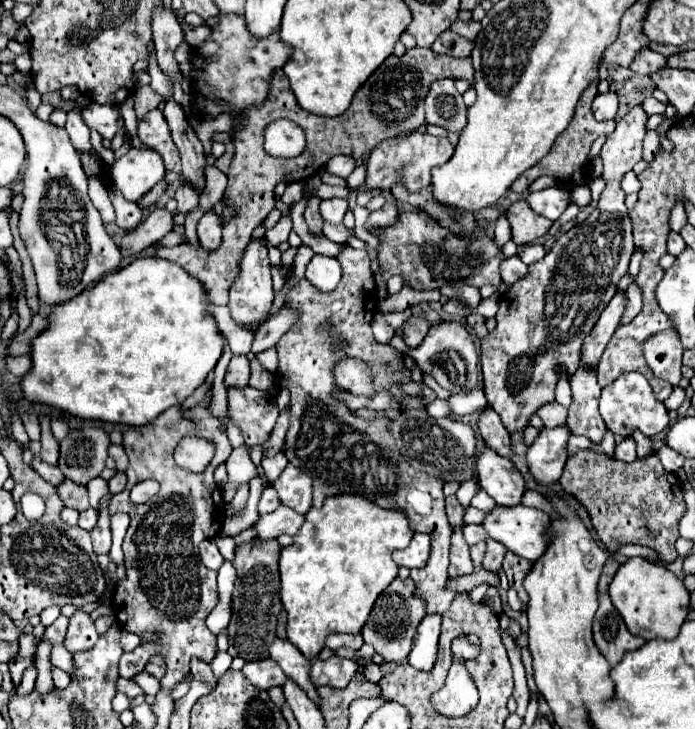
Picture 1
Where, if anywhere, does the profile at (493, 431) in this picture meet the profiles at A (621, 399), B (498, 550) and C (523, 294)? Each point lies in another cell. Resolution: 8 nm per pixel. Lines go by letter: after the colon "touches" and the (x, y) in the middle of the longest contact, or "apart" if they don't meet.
A: apart
B: apart
C: touches (500, 418)

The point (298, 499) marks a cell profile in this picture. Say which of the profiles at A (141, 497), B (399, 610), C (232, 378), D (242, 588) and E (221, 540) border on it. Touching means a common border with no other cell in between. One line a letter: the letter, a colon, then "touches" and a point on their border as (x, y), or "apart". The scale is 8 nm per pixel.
A: apart
B: apart
C: apart
D: apart
E: apart

